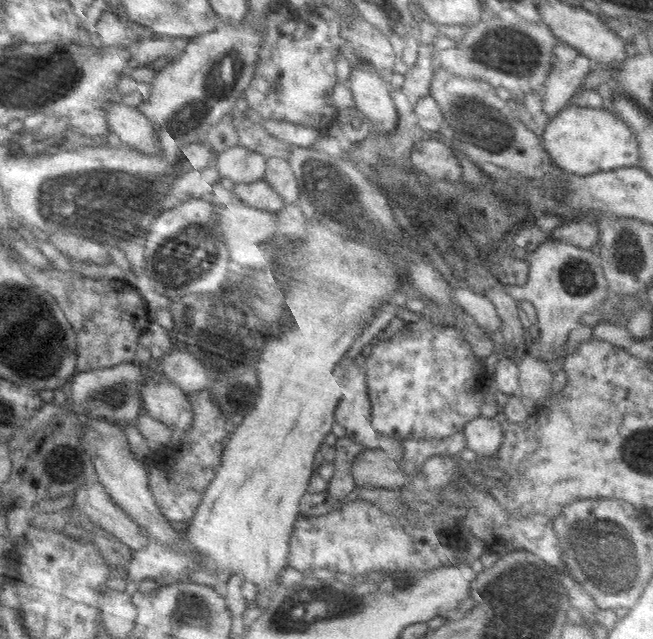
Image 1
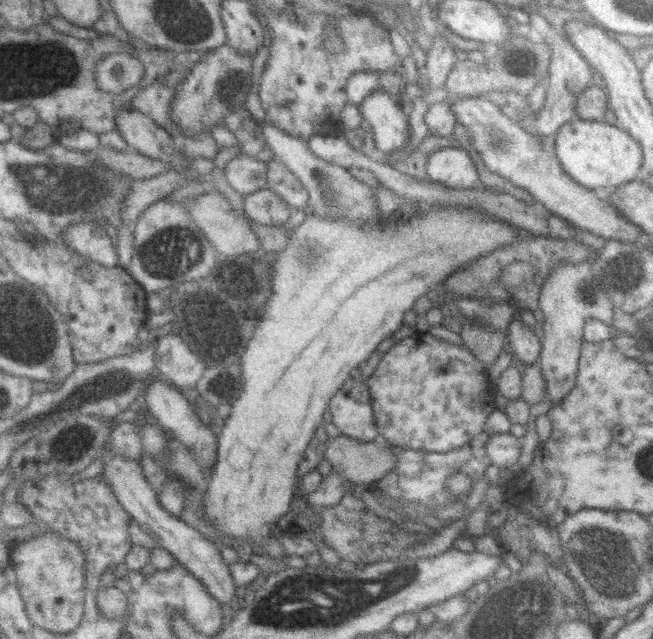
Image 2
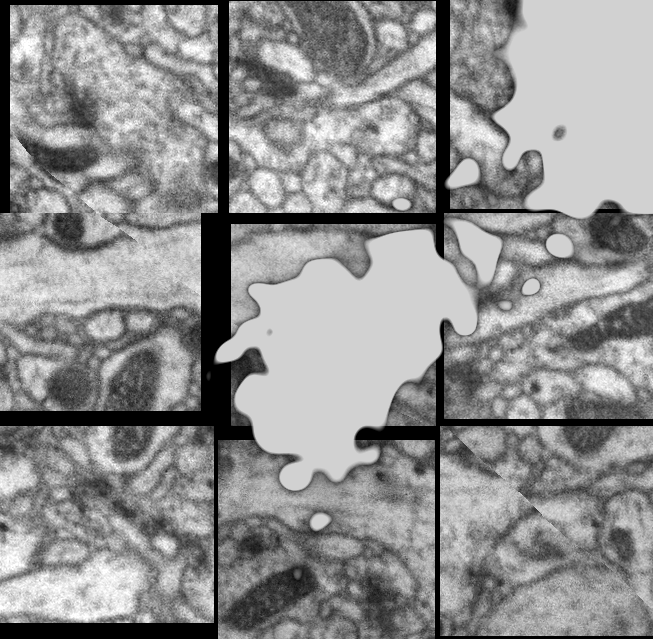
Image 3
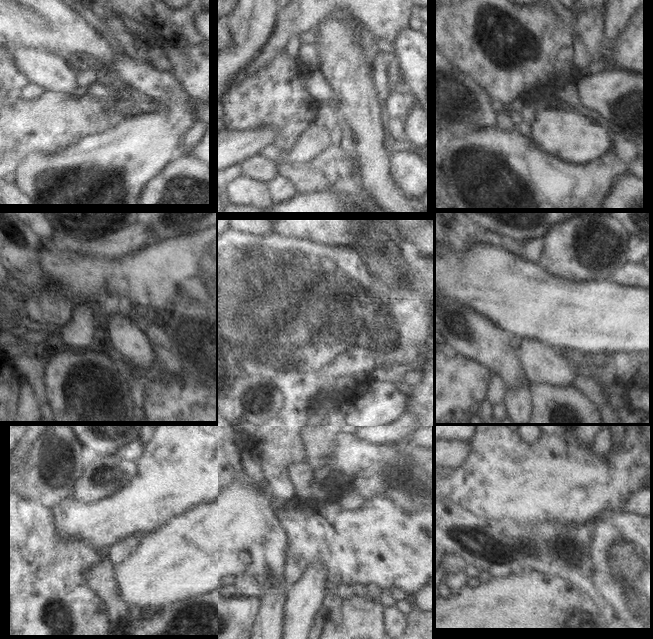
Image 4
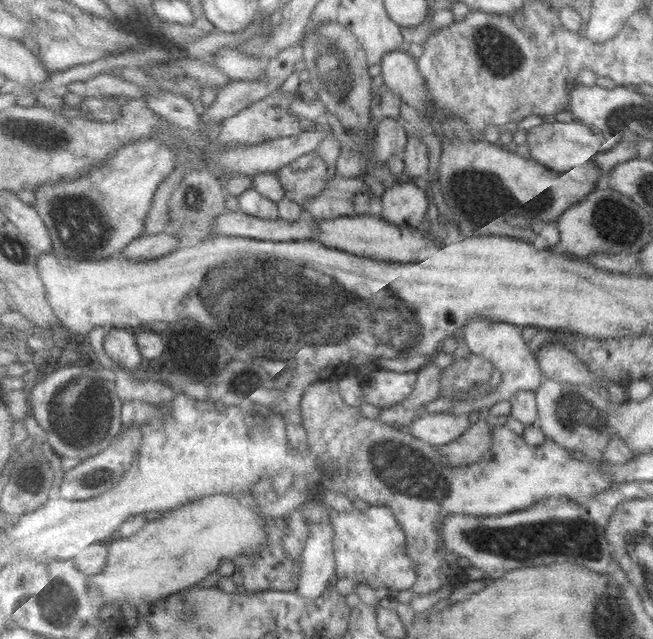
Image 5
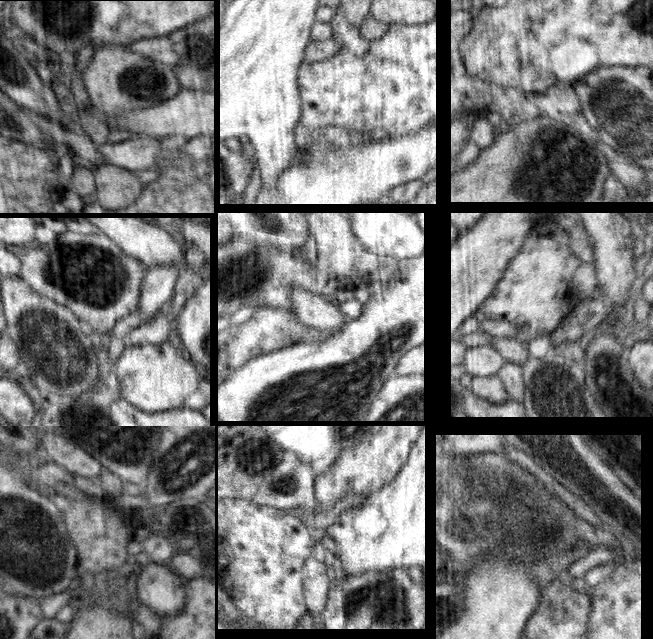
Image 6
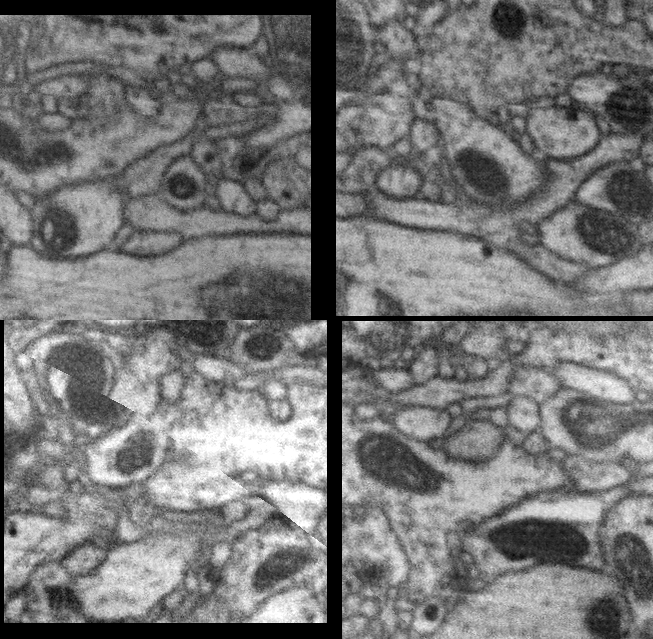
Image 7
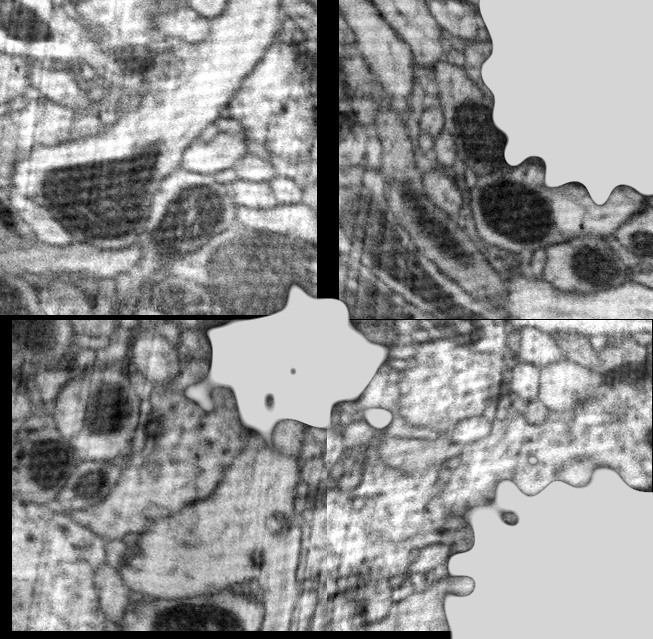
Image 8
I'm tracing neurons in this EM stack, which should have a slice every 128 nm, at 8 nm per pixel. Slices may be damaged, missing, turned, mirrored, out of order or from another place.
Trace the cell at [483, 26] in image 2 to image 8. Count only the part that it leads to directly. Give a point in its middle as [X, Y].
[459, 19]

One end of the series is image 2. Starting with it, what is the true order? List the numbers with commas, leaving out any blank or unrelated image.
2, 1, 6, 8, 4, 5, 7, 3

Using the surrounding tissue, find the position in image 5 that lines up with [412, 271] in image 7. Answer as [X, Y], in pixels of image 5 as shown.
[430, 283]

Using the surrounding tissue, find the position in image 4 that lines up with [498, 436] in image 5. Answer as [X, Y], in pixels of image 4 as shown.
[494, 435]

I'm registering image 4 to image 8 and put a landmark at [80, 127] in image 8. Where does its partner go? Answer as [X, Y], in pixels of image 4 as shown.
[81, 121]

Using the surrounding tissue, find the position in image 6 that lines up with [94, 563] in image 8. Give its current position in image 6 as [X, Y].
[299, 551]

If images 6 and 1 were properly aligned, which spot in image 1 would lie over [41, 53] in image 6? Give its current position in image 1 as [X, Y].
[489, 229]

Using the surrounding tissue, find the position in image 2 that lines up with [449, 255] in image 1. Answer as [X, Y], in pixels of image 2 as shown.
[456, 265]

